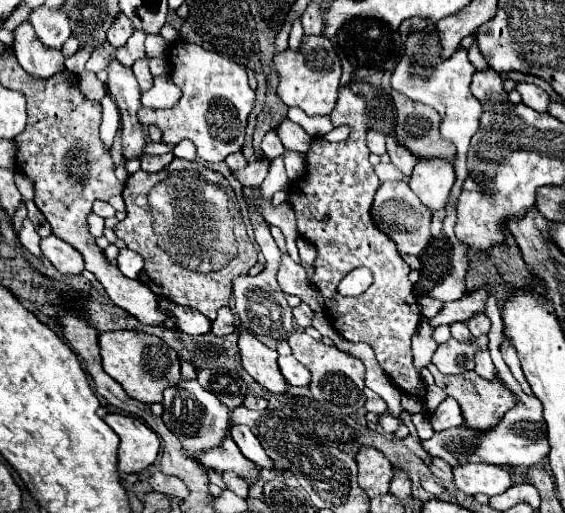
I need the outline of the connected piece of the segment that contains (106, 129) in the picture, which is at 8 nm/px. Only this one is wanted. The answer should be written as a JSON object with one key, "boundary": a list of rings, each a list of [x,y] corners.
{"boundary":[[[105,95],[101,99],[101,105],[103,105],[103,123],[101,123],[101,139],[105,141],[107,147],[113,145],[113,137],[115,133],[119,131],[121,127],[121,117],[119,117],[119,109],[117,109],[117,103],[111,95]]]}

